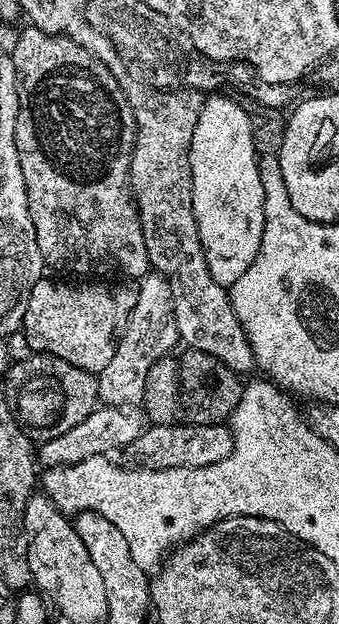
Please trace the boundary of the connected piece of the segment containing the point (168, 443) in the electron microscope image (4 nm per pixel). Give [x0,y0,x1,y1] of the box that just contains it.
[124,422,234,470]

